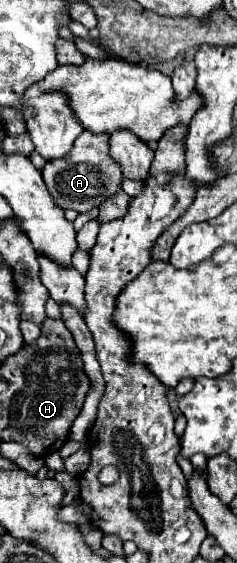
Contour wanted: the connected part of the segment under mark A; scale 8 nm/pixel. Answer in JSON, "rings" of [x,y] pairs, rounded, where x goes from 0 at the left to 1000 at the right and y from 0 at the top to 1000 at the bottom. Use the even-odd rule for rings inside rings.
{"rings":[[[342,234],[325,242],[325,252],[308,256],[308,266],[274,274],[274,281],[232,281],[224,288],[190,291],[190,298],[173,302],[181,320],[241,366],[266,366],[266,373],[308,369],[325,377],[376,377],[511,337],[519,306],[502,291],[468,284],[451,249],[460,245],[443,238]]]}

